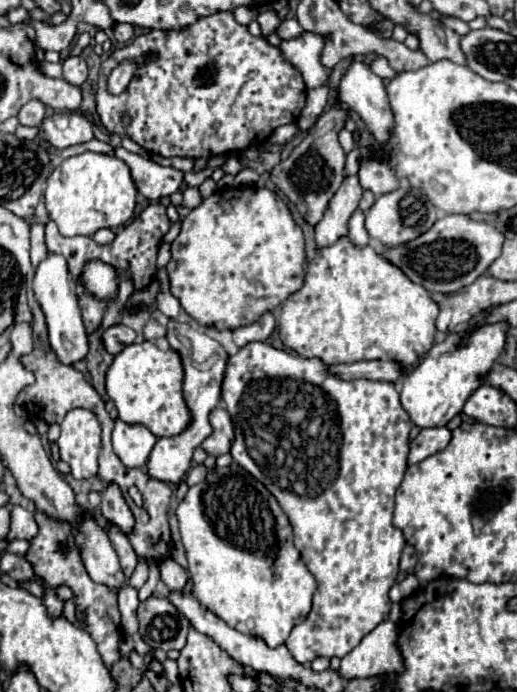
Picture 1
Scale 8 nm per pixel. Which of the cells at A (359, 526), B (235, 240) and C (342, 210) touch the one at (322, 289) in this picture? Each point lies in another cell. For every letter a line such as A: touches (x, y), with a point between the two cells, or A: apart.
A: touches (309, 357)
B: touches (298, 289)
C: touches (332, 243)

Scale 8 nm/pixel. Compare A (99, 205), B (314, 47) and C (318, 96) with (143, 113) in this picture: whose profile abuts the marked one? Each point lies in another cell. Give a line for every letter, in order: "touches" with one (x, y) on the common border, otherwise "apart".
A: apart
B: touches (294, 66)
C: touches (303, 106)

